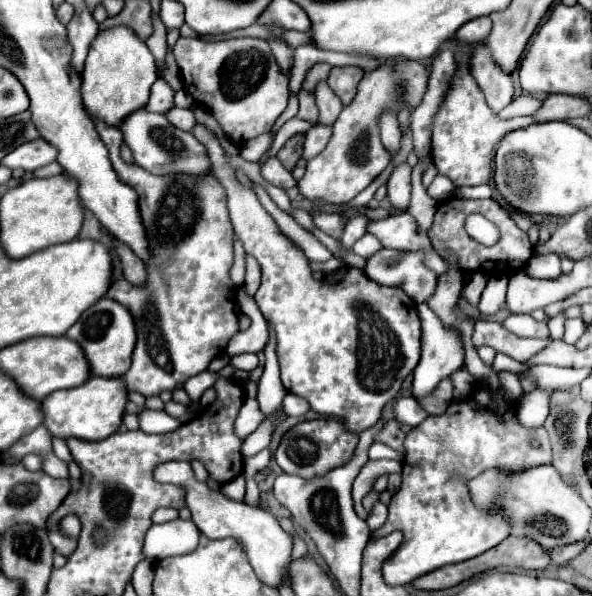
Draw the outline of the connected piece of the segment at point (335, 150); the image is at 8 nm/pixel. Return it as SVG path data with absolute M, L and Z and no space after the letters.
M399 62L393 66L381 66L373 72L367 72L363 76L363 80L359 82L359 92L355 96L355 100L343 108L343 112L339 114L337 122L333 124L333 136L327 144L327 148L317 154L315 158L307 160L307 168L305 168L305 176L297 182L297 188L301 192L303 198L307 200L315 200L315 198L323 198L329 204L343 204L349 202L351 198L355 198L361 190L365 190L387 166L387 150L383 148L381 140L379 140L379 130L377 130L377 118L381 110L393 110L399 112L403 104L413 106L415 100L421 100L427 88L427 68L419 62Z

